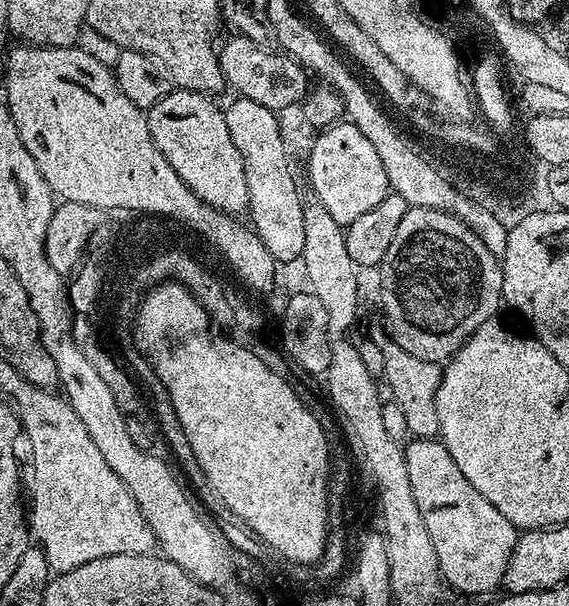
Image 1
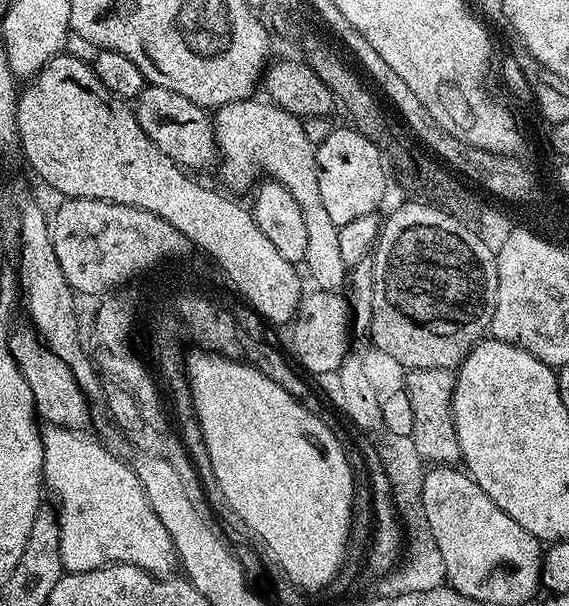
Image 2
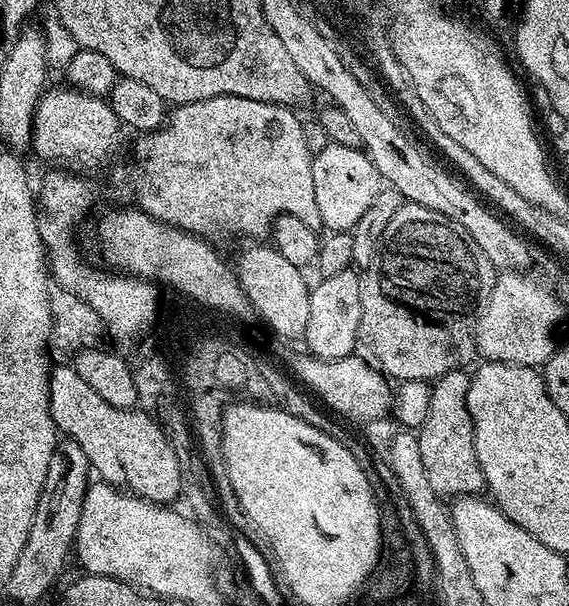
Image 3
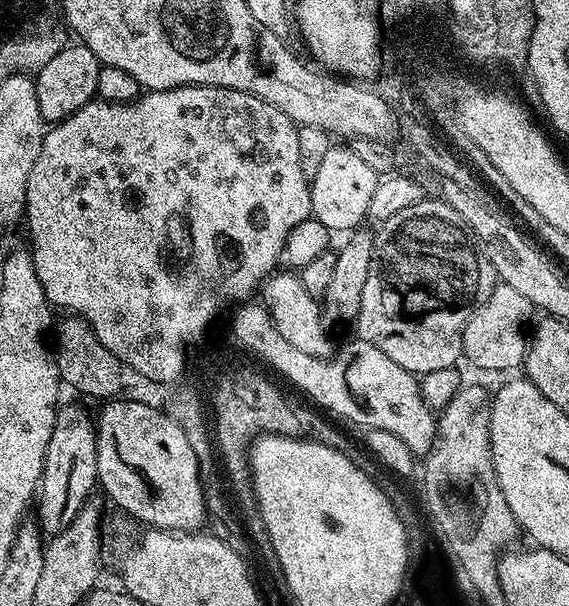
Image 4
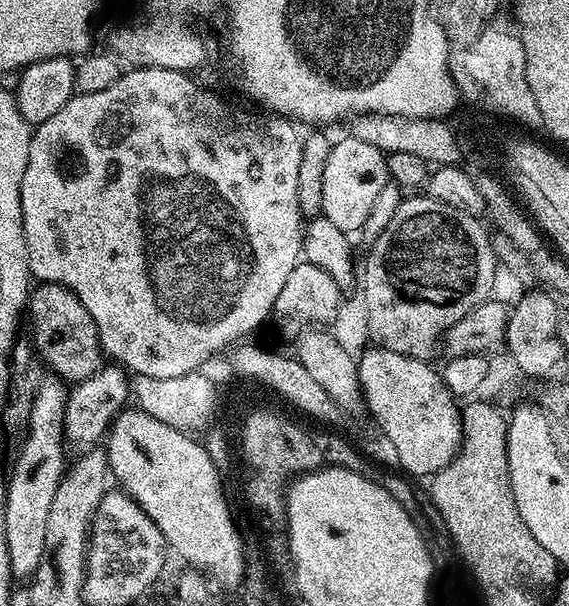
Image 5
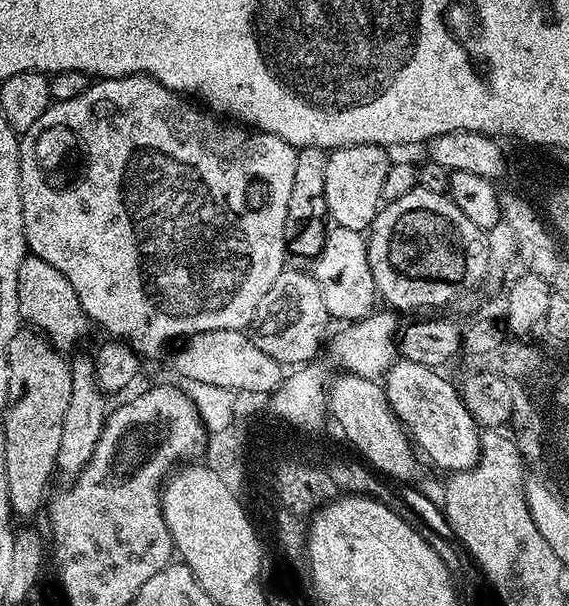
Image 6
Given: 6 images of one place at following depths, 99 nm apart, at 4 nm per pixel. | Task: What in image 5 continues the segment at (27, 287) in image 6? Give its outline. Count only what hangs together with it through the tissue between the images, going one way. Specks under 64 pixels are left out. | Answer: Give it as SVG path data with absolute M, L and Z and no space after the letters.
M37 283L31 289L26 305L27 315L32 315L32 332L36 335L34 348L53 368L55 375L65 382L89 380L105 363L106 356L100 347L100 335L94 318L90 318L86 306L71 290L61 284Z

